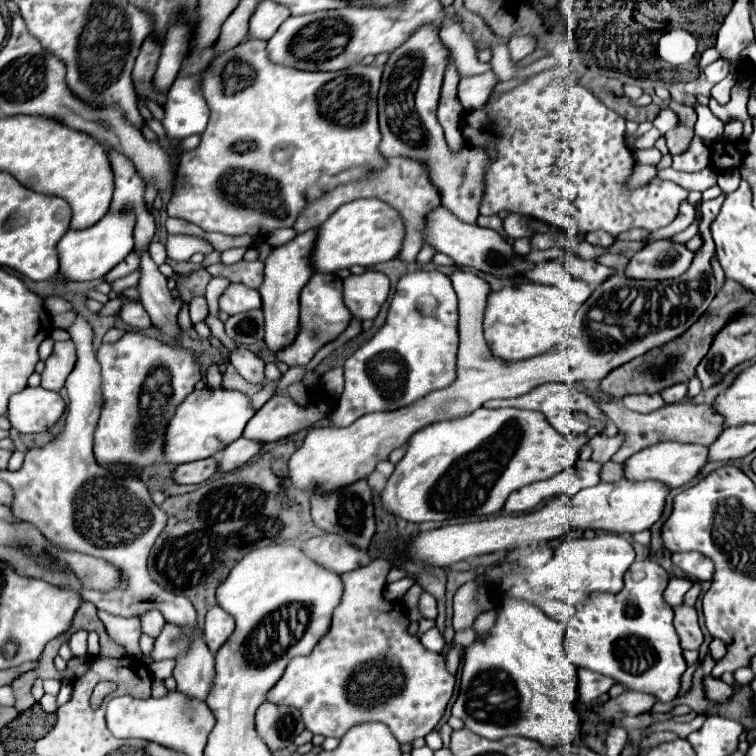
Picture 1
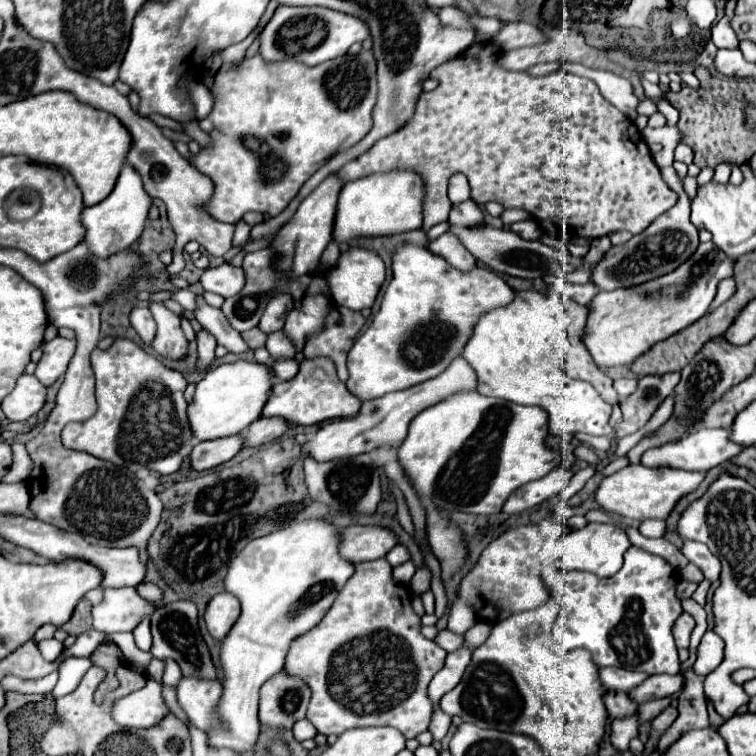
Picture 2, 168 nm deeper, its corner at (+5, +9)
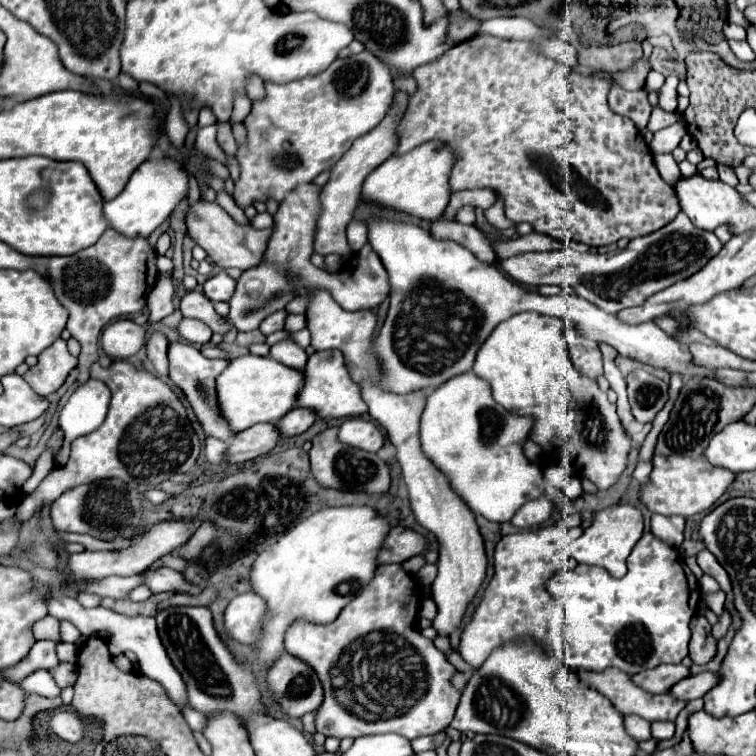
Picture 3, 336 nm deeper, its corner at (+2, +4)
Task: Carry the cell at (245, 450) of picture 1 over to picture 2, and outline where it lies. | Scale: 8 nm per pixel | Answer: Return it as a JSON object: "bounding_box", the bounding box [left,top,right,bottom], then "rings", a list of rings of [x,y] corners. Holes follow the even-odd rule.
{"bounding_box":[243,419,289,447],"rings":[[[257,419],[243,431],[243,443],[245,447],[259,447],[263,443],[271,443],[273,439],[279,439],[289,425],[283,419]]]}

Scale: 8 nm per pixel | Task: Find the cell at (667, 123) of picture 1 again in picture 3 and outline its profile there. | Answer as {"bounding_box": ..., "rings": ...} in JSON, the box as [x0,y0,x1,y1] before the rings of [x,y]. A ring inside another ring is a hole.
{"bounding_box":[608,88,652,130],"rings":[[[612,88],[610,96],[608,96],[608,104],[610,108],[620,114],[630,118],[638,130],[644,130],[652,112],[652,106],[648,102],[648,94],[646,90],[638,90],[638,92],[626,92],[622,88]]]}

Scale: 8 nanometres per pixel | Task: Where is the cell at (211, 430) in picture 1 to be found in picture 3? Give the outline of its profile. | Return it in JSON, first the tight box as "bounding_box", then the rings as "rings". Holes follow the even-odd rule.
{"bounding_box":[216,356,304,432],"rings":[[[238,356],[216,380],[220,410],[234,432],[242,432],[258,422],[278,422],[280,416],[286,416],[294,406],[298,392],[304,388],[304,372],[284,366],[270,356]]]}

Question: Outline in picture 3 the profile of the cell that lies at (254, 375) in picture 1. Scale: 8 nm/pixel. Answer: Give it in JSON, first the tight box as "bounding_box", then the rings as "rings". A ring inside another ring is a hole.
{"bounding_box":[180,290,230,334],"rings":[[[190,290],[186,292],[186,296],[180,300],[180,310],[186,318],[198,318],[202,320],[204,324],[208,324],[212,328],[212,332],[220,332],[220,334],[226,334],[228,328],[230,328],[230,322],[228,318],[222,318],[212,302],[198,290]]]}

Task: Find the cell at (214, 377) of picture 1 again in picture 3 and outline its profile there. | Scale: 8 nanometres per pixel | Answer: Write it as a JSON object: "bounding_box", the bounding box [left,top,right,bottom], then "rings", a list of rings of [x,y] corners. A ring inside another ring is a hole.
{"bounding_box":[176,318,212,344],"rings":[[[182,318],[180,324],[176,326],[180,338],[184,338],[186,342],[192,342],[192,344],[208,344],[210,338],[212,338],[212,330],[200,322],[200,320],[194,320],[194,318]]]}

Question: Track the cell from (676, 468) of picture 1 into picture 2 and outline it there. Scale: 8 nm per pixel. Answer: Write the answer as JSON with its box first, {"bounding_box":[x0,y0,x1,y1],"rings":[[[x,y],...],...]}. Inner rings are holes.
{"bounding_box":[641,429,743,471],"rings":[[[697,429],[695,433],[669,441],[661,447],[647,449],[641,455],[641,465],[645,467],[675,467],[675,469],[685,469],[685,471],[709,471],[723,461],[733,459],[743,447],[737,447],[735,443],[729,441],[729,429]]]}

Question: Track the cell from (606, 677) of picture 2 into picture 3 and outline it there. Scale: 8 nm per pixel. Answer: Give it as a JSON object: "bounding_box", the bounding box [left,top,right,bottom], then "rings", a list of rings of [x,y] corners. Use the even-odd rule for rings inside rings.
{"bounding_box":[632,664,690,694],"rings":[[[660,664],[650,672],[634,674],[632,680],[636,680],[636,684],[652,694],[666,694],[676,682],[684,680],[686,676],[690,676],[690,668],[684,664]]]}

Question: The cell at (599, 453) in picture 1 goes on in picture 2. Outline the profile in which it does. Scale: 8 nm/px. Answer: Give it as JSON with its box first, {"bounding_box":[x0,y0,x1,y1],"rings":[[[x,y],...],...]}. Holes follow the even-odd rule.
{"bounding_box":[615,373,679,441],"rings":[[[665,373],[661,377],[641,377],[637,391],[623,399],[621,411],[623,421],[615,429],[615,441],[621,441],[625,435],[631,435],[645,427],[645,423],[655,413],[657,405],[673,393],[679,383],[679,373]]]}

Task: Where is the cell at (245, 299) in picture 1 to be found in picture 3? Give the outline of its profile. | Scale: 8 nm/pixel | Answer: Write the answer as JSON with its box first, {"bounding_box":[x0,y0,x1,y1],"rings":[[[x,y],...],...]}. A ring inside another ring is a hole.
{"bounding_box":[204,270,236,302],"rings":[[[224,270],[204,282],[204,294],[212,302],[216,302],[216,300],[224,300],[226,302],[232,296],[234,288],[236,288],[236,282]]]}

